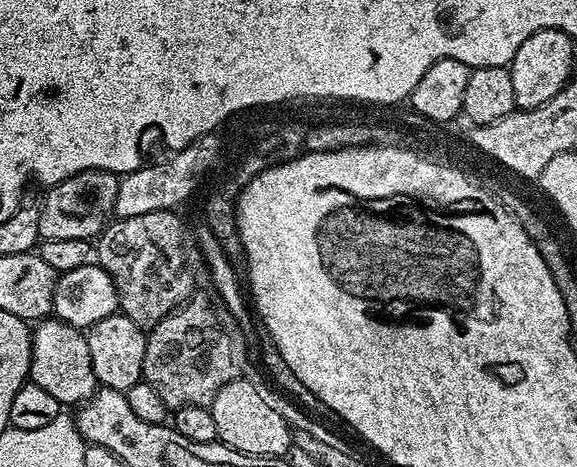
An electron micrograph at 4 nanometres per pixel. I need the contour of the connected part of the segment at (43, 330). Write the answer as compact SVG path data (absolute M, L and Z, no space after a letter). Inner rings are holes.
M46 317L32 328L31 334L33 353L29 379L32 383L39 385L39 389L47 389L47 393L62 405L80 405L89 399L99 384L95 369L91 367L91 349L87 349L86 332L56 317Z

